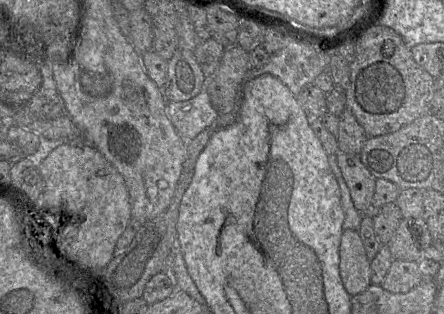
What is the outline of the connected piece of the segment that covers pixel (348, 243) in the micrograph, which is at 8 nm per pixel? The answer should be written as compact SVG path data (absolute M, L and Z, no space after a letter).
M344 230L340 243L340 276L347 293L353 297L371 285L371 261L357 230Z

